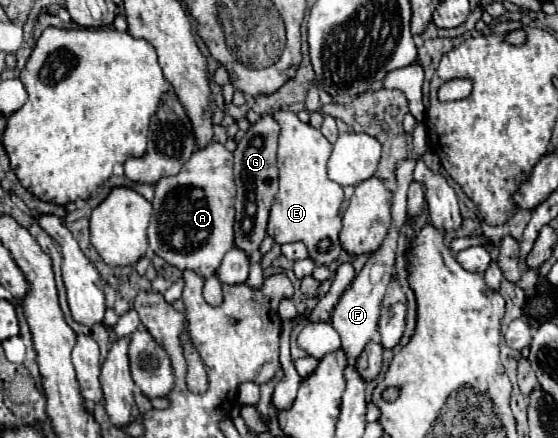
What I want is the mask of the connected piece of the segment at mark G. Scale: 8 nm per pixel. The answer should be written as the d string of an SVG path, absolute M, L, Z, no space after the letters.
M274 113L262 115L244 137L238 141L234 151L234 179L238 187L236 195L236 221L234 221L234 247L252 255L260 249L260 243L266 237L266 221L268 211L272 207L274 195L278 191L278 167L276 167L276 147L278 147L278 133L280 125L274 119Z

